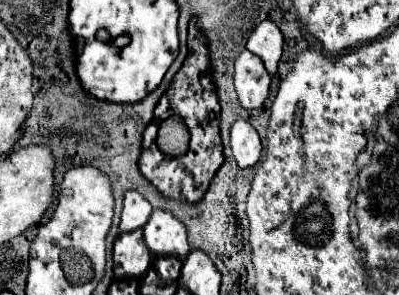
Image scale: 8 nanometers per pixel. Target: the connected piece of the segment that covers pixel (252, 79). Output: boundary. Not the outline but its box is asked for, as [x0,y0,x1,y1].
[234,51,270,111]

